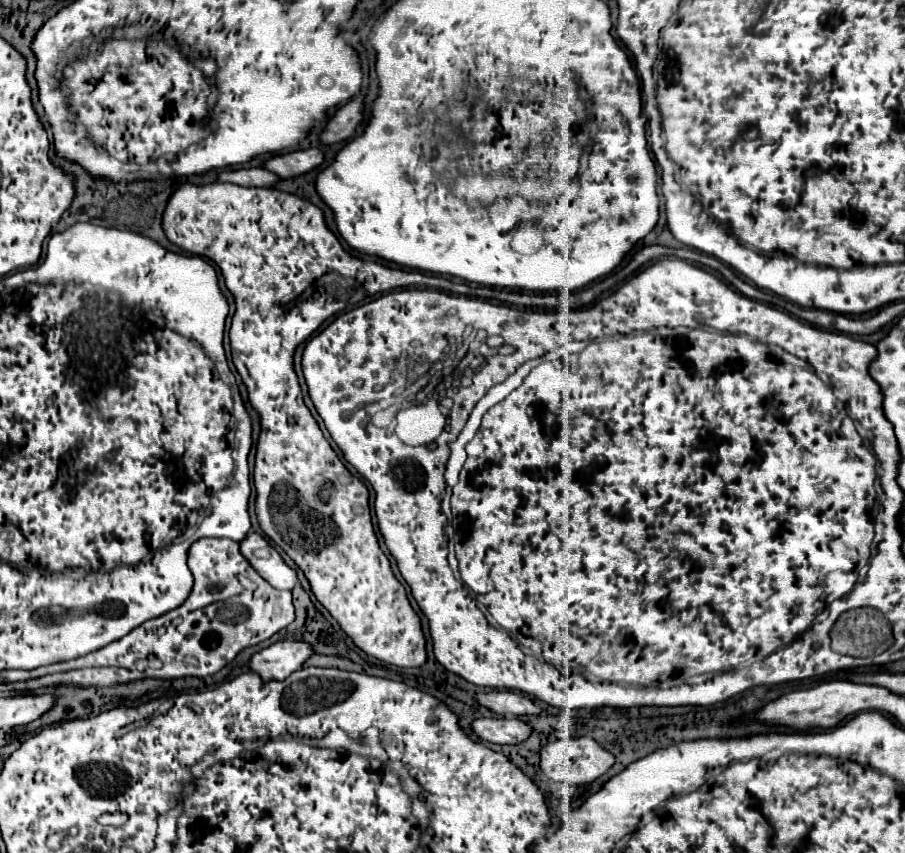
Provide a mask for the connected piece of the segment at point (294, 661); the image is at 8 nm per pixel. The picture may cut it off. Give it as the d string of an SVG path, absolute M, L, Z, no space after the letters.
M282 640L256 652L250 660L250 668L258 672L264 682L284 680L292 672L300 670L312 654L314 654L314 648L308 642Z

